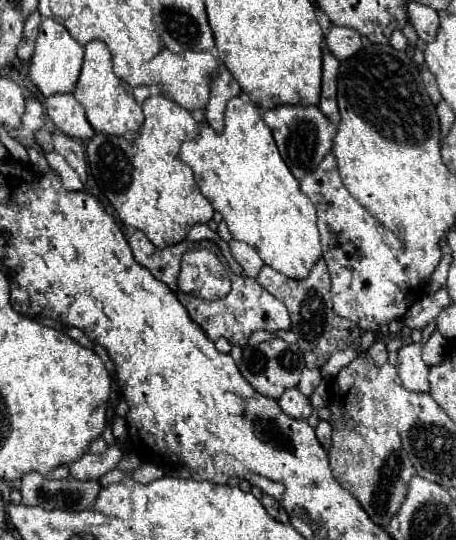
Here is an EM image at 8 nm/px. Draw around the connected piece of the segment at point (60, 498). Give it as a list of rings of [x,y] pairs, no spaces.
[[[29,471],[21,479],[23,505],[43,507],[47,511],[63,509],[69,513],[79,513],[85,509],[93,509],[99,491],[101,491],[99,481],[79,481],[73,477],[51,481],[35,471]]]

